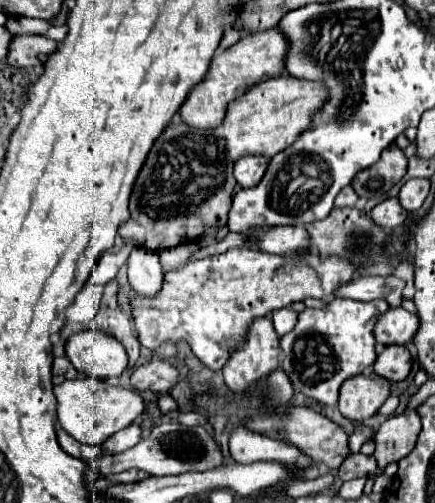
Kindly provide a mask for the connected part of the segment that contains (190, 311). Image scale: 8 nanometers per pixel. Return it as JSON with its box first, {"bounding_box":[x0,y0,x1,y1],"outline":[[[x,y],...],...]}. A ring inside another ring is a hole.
{"bounding_box":[129,248,355,370],"outline":[[[231,248],[223,254],[209,256],[205,260],[191,260],[177,270],[169,270],[163,274],[163,286],[157,296],[141,296],[137,292],[129,294],[129,306],[135,326],[135,336],[143,348],[157,348],[159,342],[165,340],[185,340],[189,342],[193,354],[211,370],[221,370],[227,362],[229,354],[243,342],[249,324],[259,316],[269,316],[279,308],[291,306],[293,302],[305,298],[321,298],[329,300],[333,290],[341,284],[349,282],[355,276],[355,266],[349,260],[331,256],[321,260],[319,254],[307,254],[301,260],[287,260],[281,256],[271,256],[265,252],[243,248]]]}

